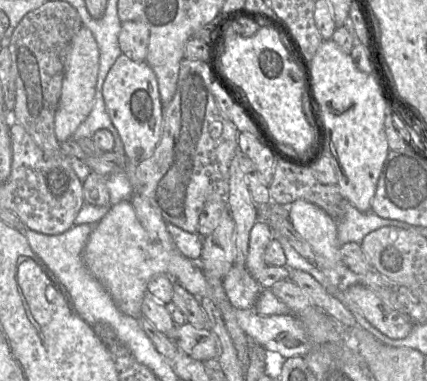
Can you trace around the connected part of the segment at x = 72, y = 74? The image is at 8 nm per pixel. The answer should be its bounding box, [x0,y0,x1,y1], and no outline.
[54,26,100,143]

